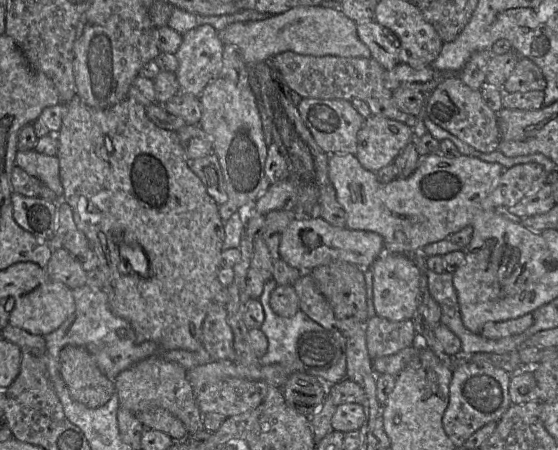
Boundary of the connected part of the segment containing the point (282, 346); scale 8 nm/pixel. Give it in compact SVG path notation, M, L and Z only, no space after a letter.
M273 279L266 280L263 292L258 299L265 315L259 329L268 339L268 349L259 359L259 362L263 365L277 363L281 365L295 364L297 358L294 352L299 336L309 331L322 332L326 330L301 310L289 318L275 314L270 306L269 298L277 285Z

